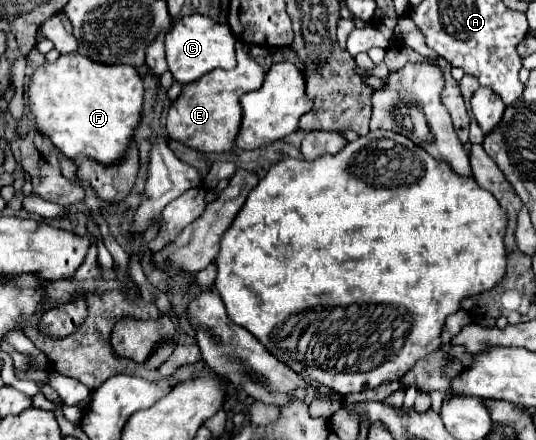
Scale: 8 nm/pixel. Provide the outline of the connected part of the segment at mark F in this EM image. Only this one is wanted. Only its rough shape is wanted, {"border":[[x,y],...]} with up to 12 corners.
{"border":[[77,52],[37,66],[27,114],[67,158],[113,164],[143,80]]}

